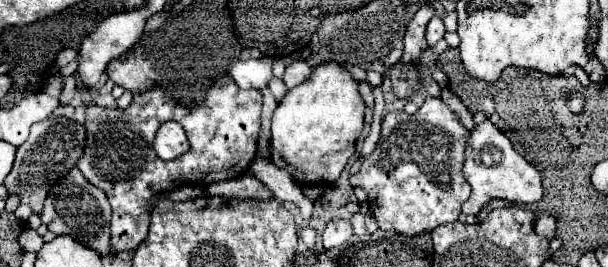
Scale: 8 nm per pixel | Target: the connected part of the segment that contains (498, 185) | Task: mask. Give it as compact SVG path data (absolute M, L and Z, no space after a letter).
M485 120L471 130L464 155L463 175L471 186L471 195L463 204L463 214L477 216L479 210L493 198L503 198L517 204L535 204L541 200L541 174L519 152L515 152L511 140L495 128L493 122Z

